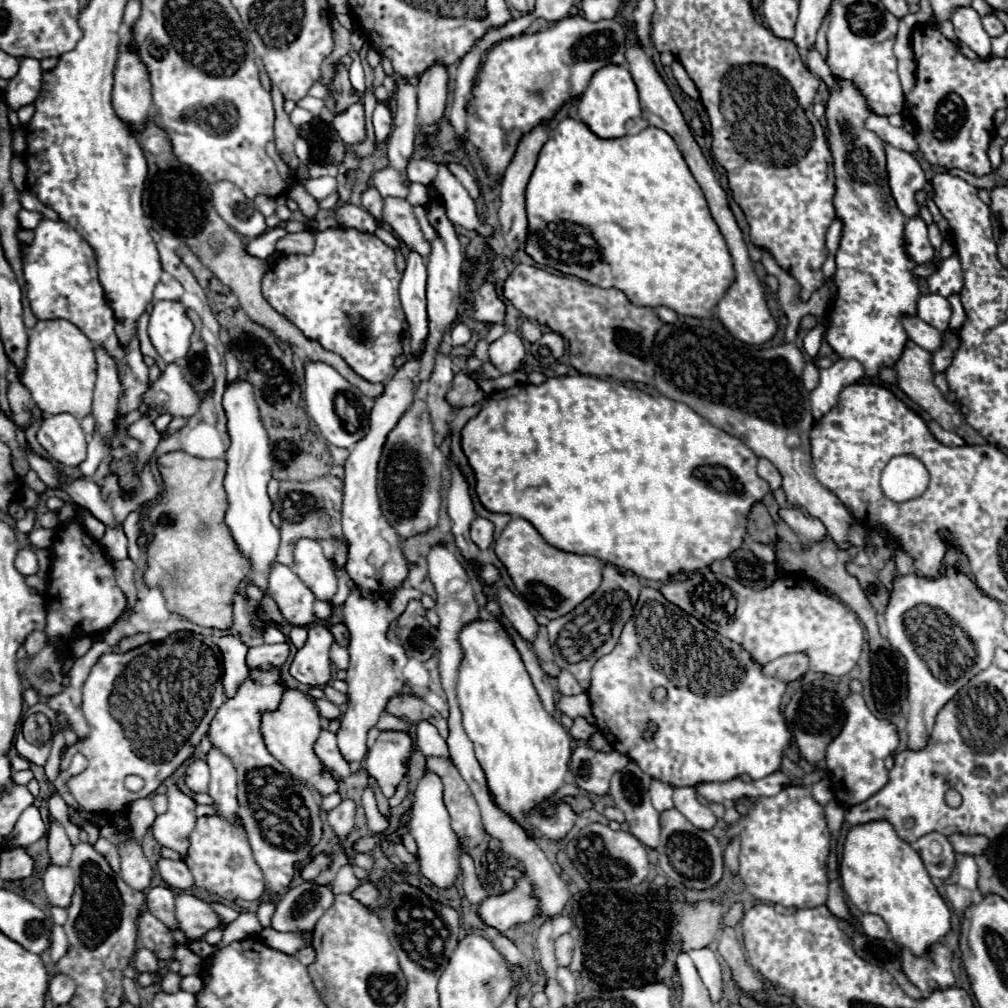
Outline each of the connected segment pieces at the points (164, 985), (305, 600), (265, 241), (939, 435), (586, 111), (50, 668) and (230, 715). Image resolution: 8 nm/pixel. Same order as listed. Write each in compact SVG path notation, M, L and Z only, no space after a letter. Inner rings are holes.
M167 972L163 978L159 978L159 984L161 984L161 990L163 992L177 992L181 986L181 974L175 974L175 972Z
M273 564L269 574L269 596L289 624L311 626L315 622L315 596L289 566Z
M273 228L273 230L267 230L265 234L261 234L261 236L257 236L257 238L253 238L253 240L249 240L247 244L245 244L245 252L249 254L249 256L255 256L255 258L267 258L269 254L273 254L275 252L275 244L277 244L277 240L279 238L283 238L287 234L287 230L285 228Z
M935 420L929 422L929 430L931 430L931 434L933 434L941 444L945 444L945 446L963 446L963 444L965 444L961 436L957 436L955 432L943 430Z
M609 64L593 76L593 80L589 82L589 88L581 94L579 118L595 136L605 138L605 140L621 138L621 136L627 136L627 134L637 134L637 132L641 132L643 128L649 126L645 122L645 118L641 116L637 86L635 86L627 66Z
M71 520L61 526L53 546L51 546L51 572L49 572L49 590L47 590L47 646L35 654L27 664L27 682L43 698L59 694L61 686L61 654L57 652L55 640L69 640L77 636L93 636L105 632L125 608L125 596L115 582L113 564L107 560L103 548L83 532L81 524ZM45 674L51 674L51 680L45 680Z
M279 670L249 672L249 680L237 690L237 696L225 700L217 710L209 730L213 746L221 748L237 768L237 816L247 830L253 856L265 874L267 890L273 894L275 902L289 890L295 876L295 864L309 858L313 846L321 838L319 806L313 792L301 780L293 780L291 772L269 754L261 740L261 712L277 708L281 692L283 682Z

